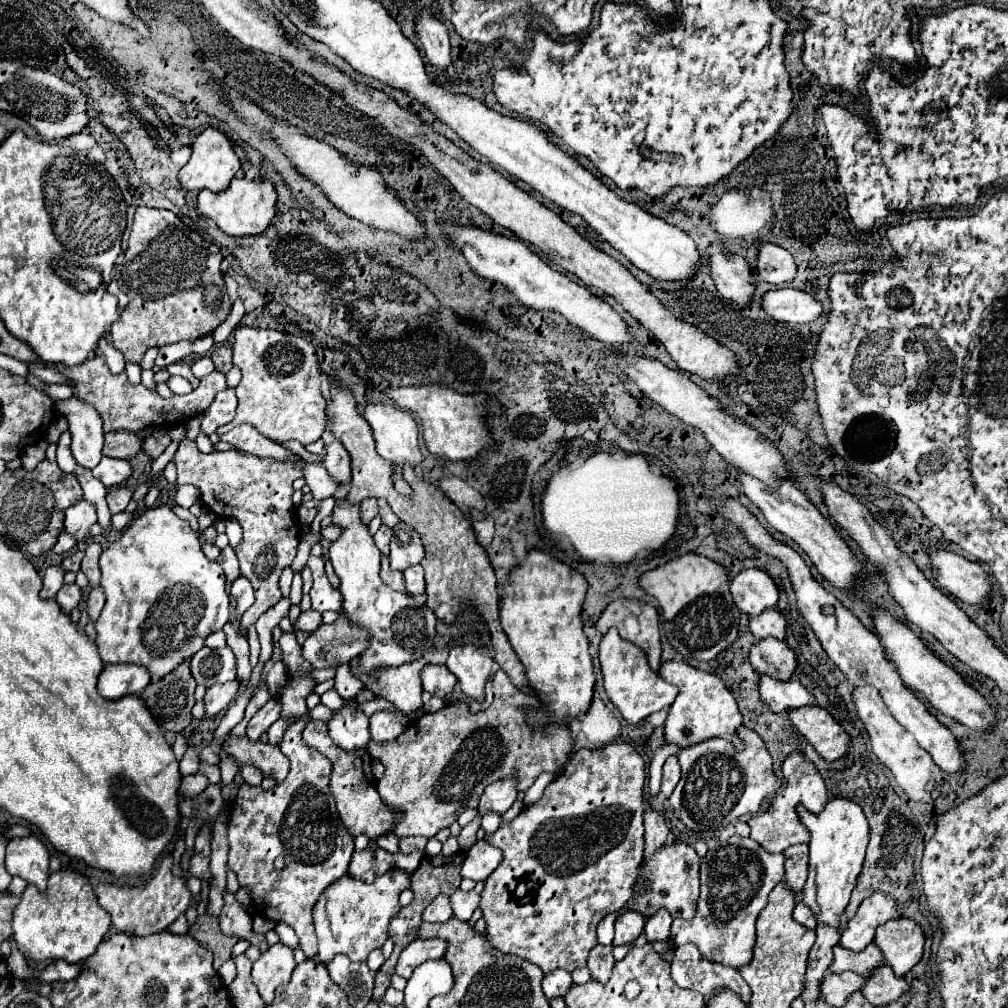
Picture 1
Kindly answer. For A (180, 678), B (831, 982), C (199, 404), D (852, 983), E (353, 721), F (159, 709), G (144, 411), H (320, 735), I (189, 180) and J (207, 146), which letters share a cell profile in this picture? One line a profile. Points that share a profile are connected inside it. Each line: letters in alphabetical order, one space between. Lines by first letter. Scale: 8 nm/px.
A F
B D
C G
E
H
I J

